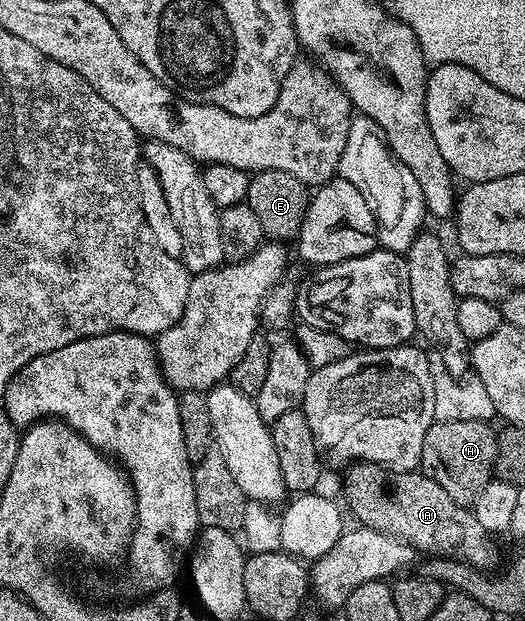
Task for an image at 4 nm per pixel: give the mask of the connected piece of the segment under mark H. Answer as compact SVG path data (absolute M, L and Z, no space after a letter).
M434 420L432 427L427 431L423 439L423 451L421 452L420 472L425 476L435 479L455 503L469 507L473 501L487 487L489 481L494 480L495 455L497 454L497 429L488 421L473 422L443 422Z

